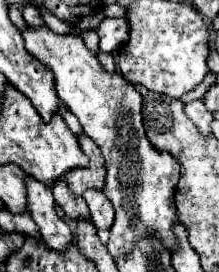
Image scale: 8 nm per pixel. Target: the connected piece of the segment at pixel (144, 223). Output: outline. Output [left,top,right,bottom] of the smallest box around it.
[23,26,181,256]

